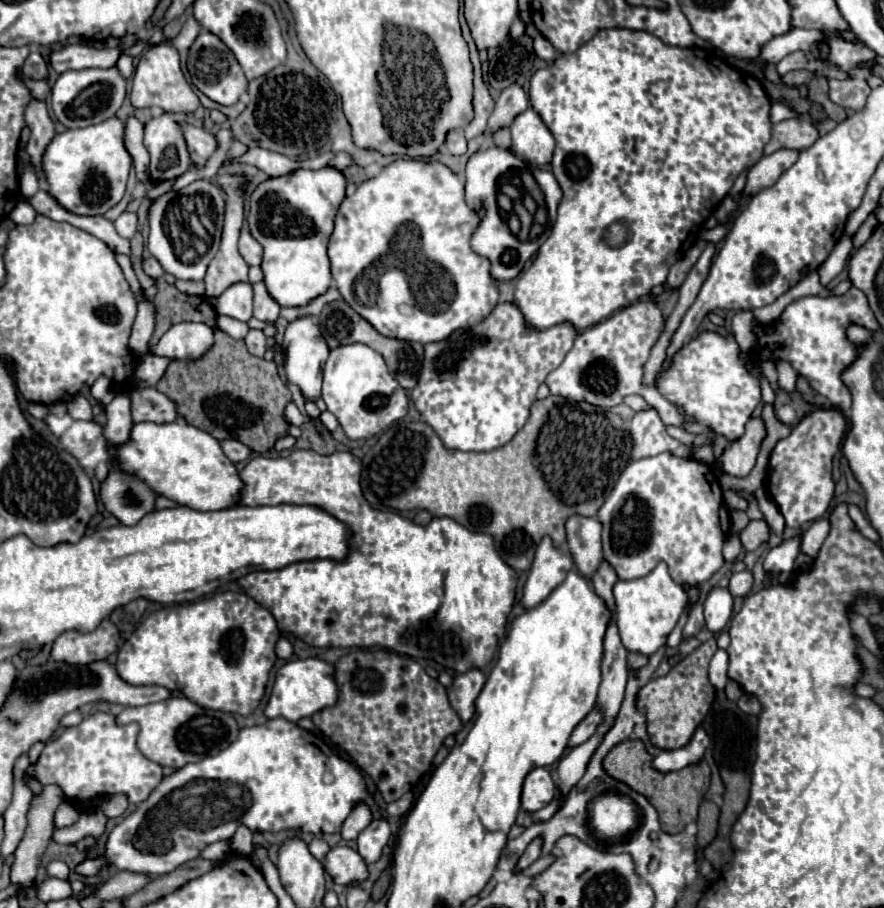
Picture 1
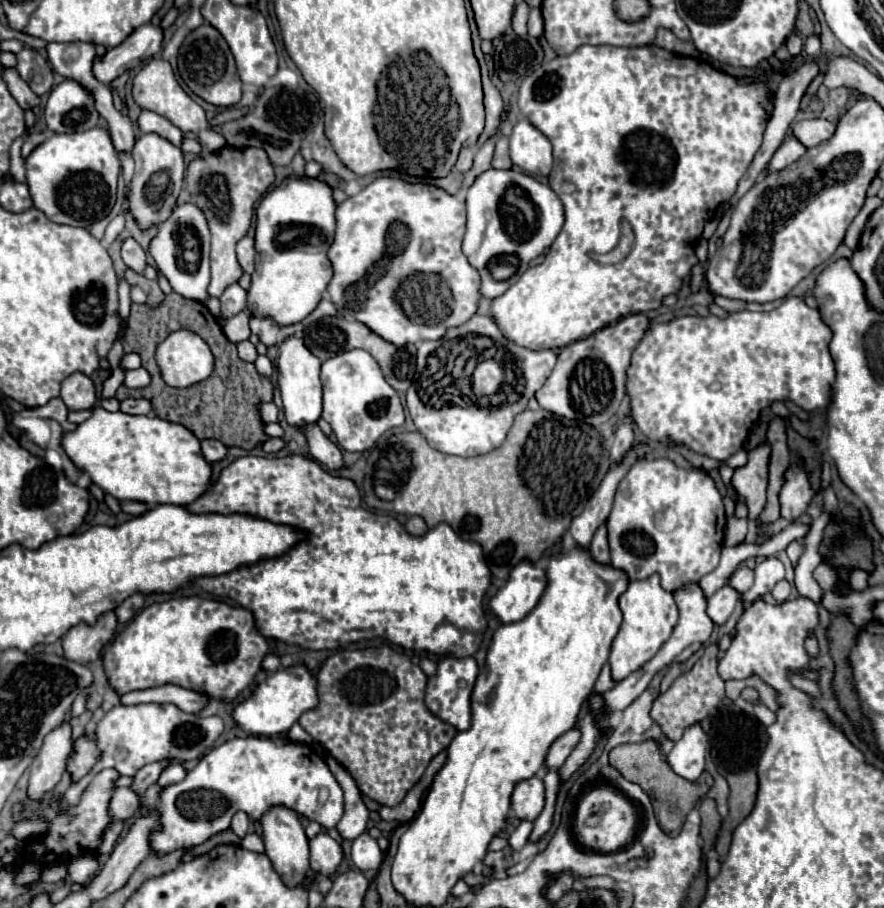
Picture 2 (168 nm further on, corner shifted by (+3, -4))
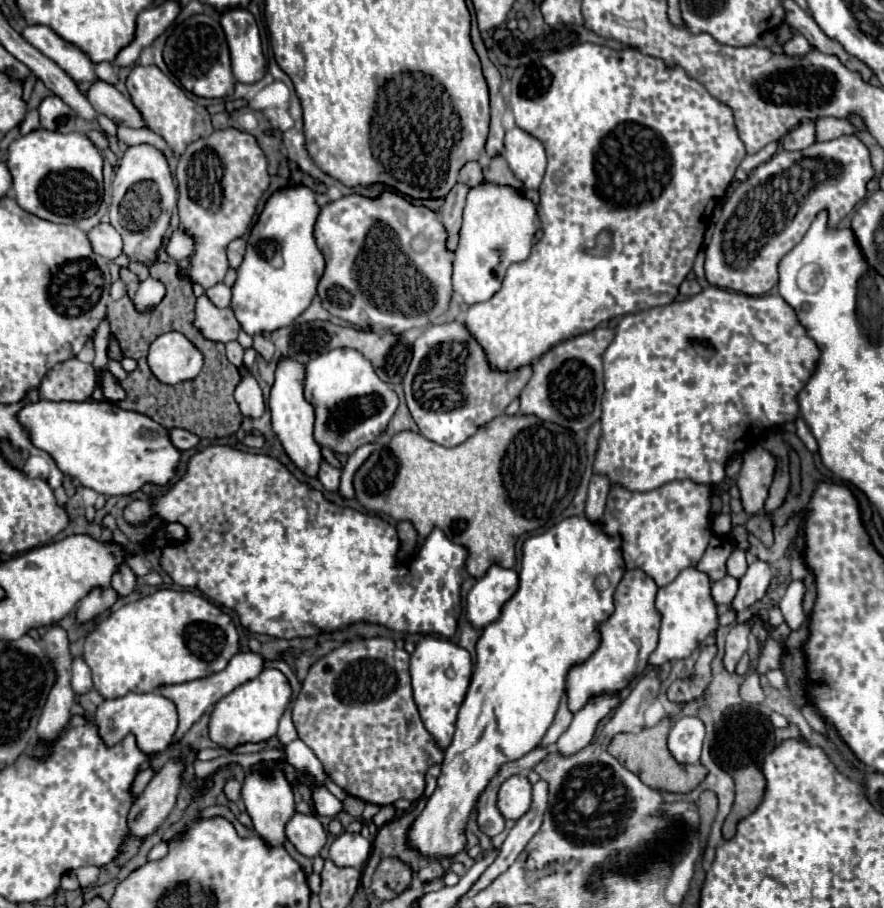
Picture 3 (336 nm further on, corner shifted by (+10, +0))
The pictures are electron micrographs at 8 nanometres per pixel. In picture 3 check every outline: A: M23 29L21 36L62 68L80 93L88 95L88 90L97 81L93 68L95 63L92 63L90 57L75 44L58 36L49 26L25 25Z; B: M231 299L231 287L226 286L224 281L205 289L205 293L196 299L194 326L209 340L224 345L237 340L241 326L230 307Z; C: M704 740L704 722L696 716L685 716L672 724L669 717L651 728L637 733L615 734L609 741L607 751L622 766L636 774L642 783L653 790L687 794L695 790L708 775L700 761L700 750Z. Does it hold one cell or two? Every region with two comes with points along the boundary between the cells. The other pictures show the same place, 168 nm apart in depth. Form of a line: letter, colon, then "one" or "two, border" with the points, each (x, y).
A: one
B: two, border (205, 293), (216, 306), (220, 308), (229, 307)
C: two, border (673, 724), (666, 737), (666, 748), (669, 754), (679, 764), (698, 763)

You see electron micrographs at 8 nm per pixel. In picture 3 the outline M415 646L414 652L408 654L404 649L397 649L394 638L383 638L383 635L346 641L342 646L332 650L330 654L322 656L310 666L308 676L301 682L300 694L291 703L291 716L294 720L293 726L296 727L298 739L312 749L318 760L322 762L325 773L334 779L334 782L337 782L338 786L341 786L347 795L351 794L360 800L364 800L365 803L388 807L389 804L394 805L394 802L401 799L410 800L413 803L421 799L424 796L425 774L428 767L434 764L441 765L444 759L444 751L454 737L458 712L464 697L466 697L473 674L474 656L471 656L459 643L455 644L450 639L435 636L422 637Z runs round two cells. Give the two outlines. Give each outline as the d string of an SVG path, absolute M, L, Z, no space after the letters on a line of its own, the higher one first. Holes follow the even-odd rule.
M380 635L373 638L346 641L342 646L332 650L330 654L328 653L322 656L310 666L308 676L301 682L300 694L291 703L291 716L292 720L294 720L293 726L296 727L298 739L302 740L316 754L318 760L323 764L325 773L334 779L334 782L337 782L338 786L341 786L347 795L351 794L360 800L364 800L365 803L372 803L380 807L388 807L389 804L394 805L394 802L401 799L410 800L413 803L421 799L424 796L425 774L428 771L428 767L434 764L441 765L444 759L445 749L440 748L436 740L432 737L432 734L426 730L416 703L414 703L409 660L411 660L411 655L404 649L397 649L394 638L392 637L391 639L383 638L383 635Z
M435 636L422 637L415 646L409 660L414 703L426 730L432 734L440 748L446 749L454 737L458 712L470 684L474 656L459 643Z

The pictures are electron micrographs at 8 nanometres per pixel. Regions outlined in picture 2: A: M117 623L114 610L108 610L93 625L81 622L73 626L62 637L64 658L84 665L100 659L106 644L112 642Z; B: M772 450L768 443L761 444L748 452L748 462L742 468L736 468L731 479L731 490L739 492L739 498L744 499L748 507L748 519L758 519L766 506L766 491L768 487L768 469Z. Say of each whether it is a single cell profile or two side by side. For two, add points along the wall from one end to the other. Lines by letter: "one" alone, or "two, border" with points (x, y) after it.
A: one
B: one

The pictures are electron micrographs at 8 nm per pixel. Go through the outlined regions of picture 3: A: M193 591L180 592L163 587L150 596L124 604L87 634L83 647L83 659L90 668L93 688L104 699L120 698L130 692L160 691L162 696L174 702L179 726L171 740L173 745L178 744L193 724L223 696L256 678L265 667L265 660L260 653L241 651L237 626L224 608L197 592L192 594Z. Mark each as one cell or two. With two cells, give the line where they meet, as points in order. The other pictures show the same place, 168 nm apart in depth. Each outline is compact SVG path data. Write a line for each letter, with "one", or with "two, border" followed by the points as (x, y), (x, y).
A: two, border (241, 651), (236, 653), (223, 669), (215, 673), (181, 683), (162, 684), (157, 690)

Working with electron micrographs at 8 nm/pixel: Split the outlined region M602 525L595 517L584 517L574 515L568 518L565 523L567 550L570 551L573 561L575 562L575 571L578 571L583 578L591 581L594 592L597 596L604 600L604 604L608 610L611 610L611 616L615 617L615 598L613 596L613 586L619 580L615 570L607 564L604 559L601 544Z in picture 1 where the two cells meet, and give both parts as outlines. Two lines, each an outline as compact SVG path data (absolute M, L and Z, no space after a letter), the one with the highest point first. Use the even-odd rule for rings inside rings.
M574 515L565 523L567 550L575 562L575 571L592 581L597 567L605 561L601 544L602 525L595 517Z
M605 560L597 567L597 572L593 575L591 581L595 594L604 600L604 604L606 604L608 610L611 610L611 616L613 617L615 617L616 612L613 586L618 580L615 570Z

